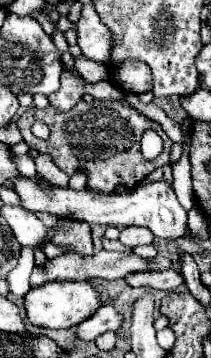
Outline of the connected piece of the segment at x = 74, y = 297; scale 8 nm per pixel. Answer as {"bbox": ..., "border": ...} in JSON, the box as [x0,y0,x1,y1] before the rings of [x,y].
{"bbox":[24,283,102,329],"border":[[[46,283],[44,287],[30,289],[24,295],[24,309],[28,315],[28,321],[36,327],[48,327],[48,329],[68,329],[72,325],[82,323],[84,319],[92,317],[102,307],[100,293],[88,283]]]}

